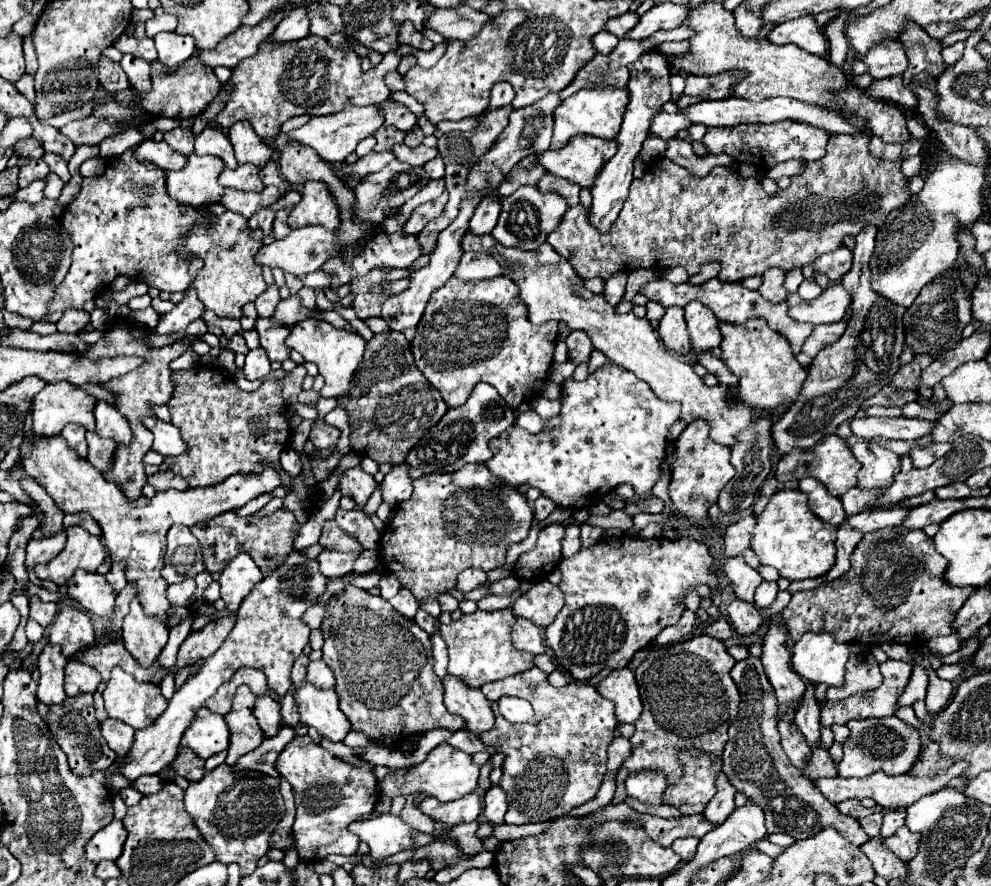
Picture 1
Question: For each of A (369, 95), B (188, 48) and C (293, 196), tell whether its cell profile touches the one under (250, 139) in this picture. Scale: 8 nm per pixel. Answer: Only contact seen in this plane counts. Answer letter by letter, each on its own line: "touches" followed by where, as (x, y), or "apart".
A: touches (251, 127)
B: apart
C: apart

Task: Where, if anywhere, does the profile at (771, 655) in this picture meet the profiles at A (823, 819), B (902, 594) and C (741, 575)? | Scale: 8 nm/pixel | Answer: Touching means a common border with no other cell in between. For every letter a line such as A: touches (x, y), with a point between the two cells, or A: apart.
A: touches (769, 682)
B: touches (784, 628)
C: apart

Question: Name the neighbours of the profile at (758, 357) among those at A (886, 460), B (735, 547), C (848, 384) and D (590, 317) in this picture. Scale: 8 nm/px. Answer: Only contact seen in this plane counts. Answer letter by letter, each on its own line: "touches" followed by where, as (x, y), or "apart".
A: apart
B: apart
C: touches (797, 396)
D: touches (745, 404)

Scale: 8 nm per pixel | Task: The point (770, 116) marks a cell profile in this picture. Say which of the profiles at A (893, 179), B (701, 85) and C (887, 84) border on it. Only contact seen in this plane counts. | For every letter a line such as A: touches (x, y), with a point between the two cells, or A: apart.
A: touches (843, 133)
B: touches (718, 99)
C: apart

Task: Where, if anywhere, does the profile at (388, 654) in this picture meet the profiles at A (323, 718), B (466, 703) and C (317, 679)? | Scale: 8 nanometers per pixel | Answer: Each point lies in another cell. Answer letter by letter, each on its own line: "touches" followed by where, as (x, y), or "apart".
A: touches (341, 709)
B: touches (447, 708)
C: touches (331, 671)

